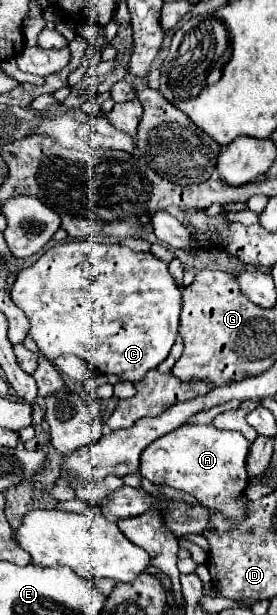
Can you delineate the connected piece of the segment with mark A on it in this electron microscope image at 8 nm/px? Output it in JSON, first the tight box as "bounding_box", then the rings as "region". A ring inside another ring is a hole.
{"bounding_box":[141,425,249,521],"region":[[[185,425],[169,437],[161,437],[141,453],[141,475],[155,485],[169,485],[191,493],[207,509],[221,511],[231,521],[245,517],[243,503],[249,475],[245,473],[245,457],[249,453],[249,441],[239,431],[215,429],[213,425]]]}

